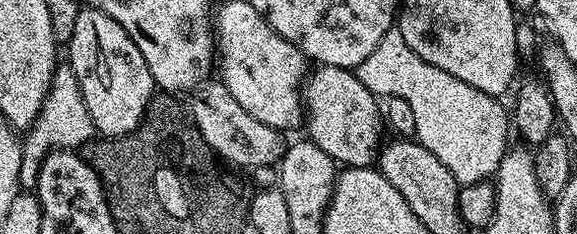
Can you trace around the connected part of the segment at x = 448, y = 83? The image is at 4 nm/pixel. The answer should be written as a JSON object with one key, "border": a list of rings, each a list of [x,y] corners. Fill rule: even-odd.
{"border":[[[395,26],[387,31],[381,42],[377,42],[377,50],[373,50],[373,54],[369,54],[369,58],[365,58],[365,62],[357,65],[353,71],[356,78],[363,82],[376,97],[396,96],[405,98],[405,102],[409,102],[409,107],[413,110],[415,136],[419,143],[424,144],[433,154],[437,154],[437,158],[441,158],[445,166],[449,166],[453,178],[458,180],[460,185],[494,177],[500,162],[503,161],[504,152],[509,148],[507,144],[509,112],[507,108],[503,109],[499,105],[500,101],[496,97],[485,94],[469,86],[469,82],[461,82],[461,78],[453,78],[453,74],[445,74],[445,70],[425,62],[425,58],[409,50],[405,38],[401,38],[398,27]]]}

